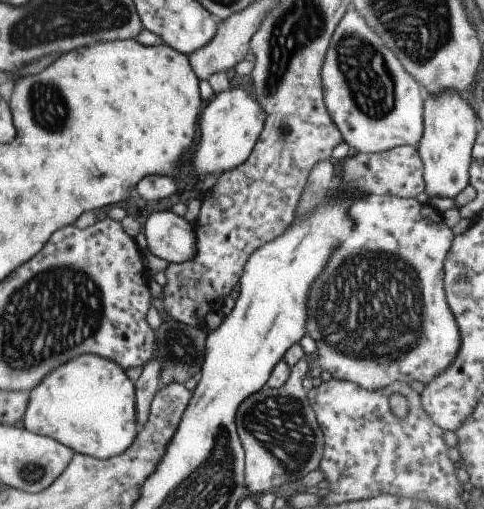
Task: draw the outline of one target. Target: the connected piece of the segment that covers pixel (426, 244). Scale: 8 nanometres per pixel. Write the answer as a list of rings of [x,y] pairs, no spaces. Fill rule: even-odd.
[[[361,193],[361,198],[351,198],[349,204],[352,208],[350,217],[353,220],[353,228],[347,232],[347,235],[341,240],[341,244],[333,250],[325,268],[321,270],[321,274],[315,278],[315,282],[311,284],[309,292],[307,292],[305,332],[307,336],[313,339],[316,348],[315,354],[313,354],[316,359],[312,361],[315,365],[321,367],[325,377],[349,381],[370,391],[386,387],[391,382],[403,382],[405,384],[423,382],[426,385],[453,362],[453,358],[457,356],[457,348],[461,344],[457,323],[453,318],[453,313],[449,310],[449,306],[447,306],[443,288],[443,261],[454,236],[451,229],[443,222],[442,214],[427,202],[419,203],[416,199]],[[355,302],[367,302],[367,304],[363,304],[359,308]]]

